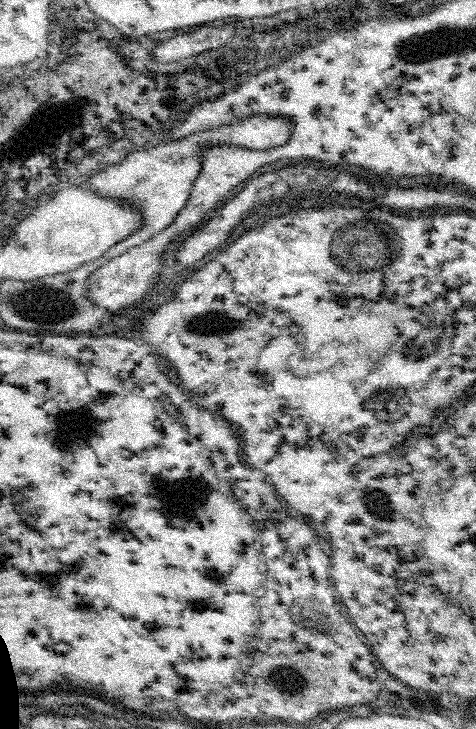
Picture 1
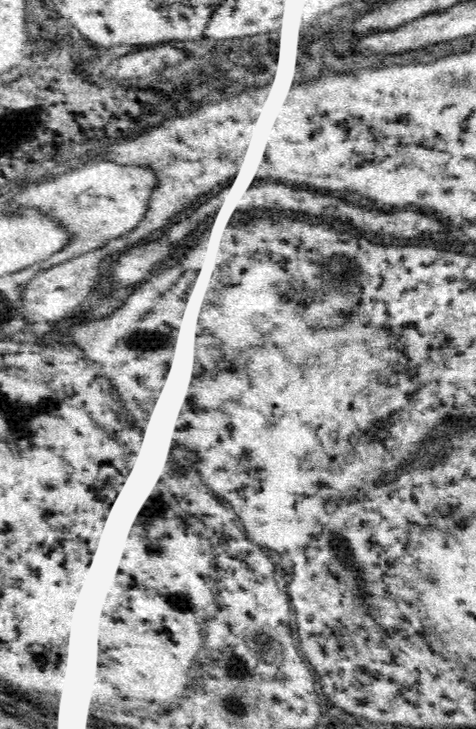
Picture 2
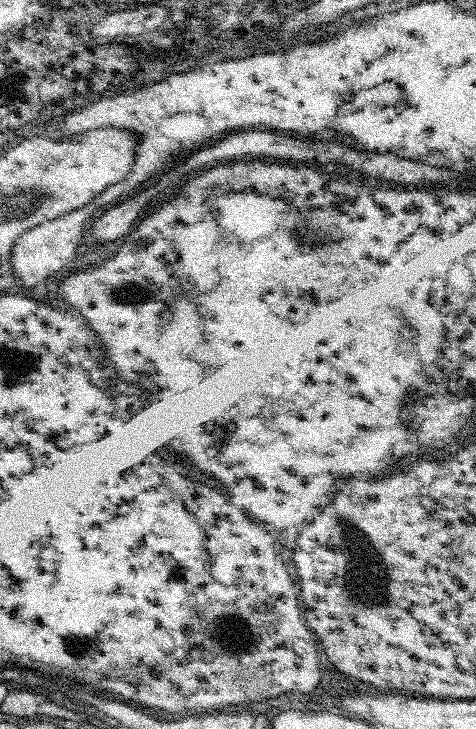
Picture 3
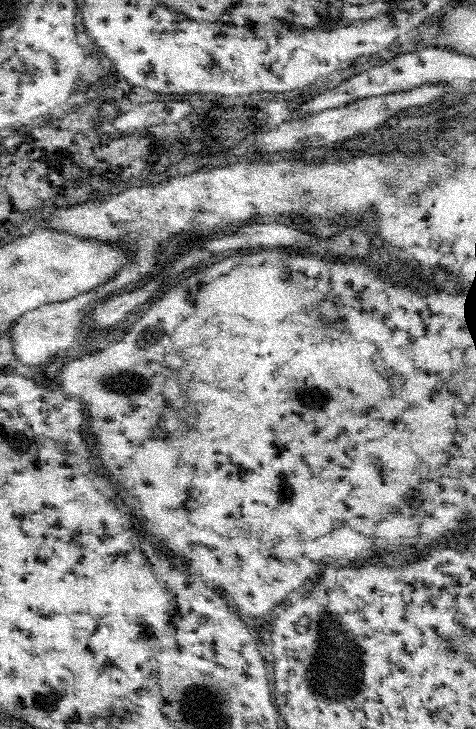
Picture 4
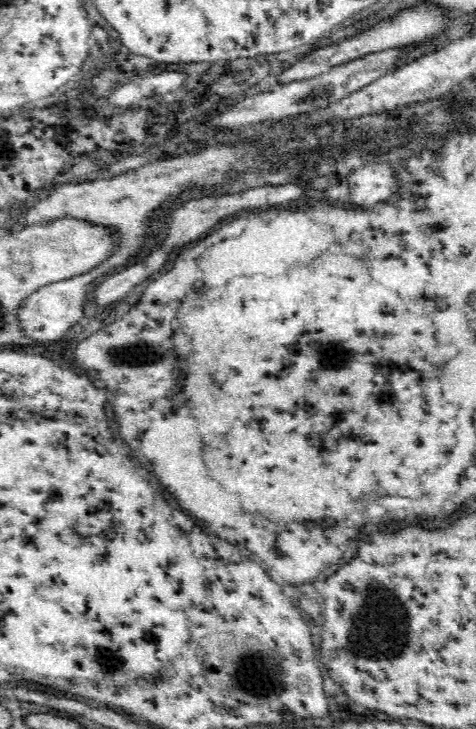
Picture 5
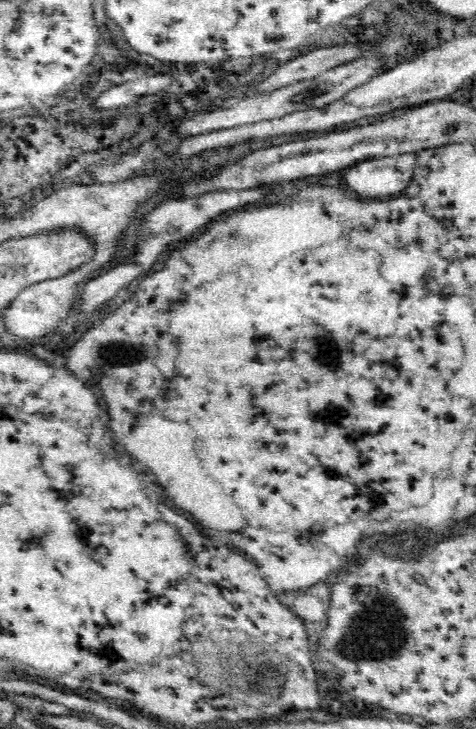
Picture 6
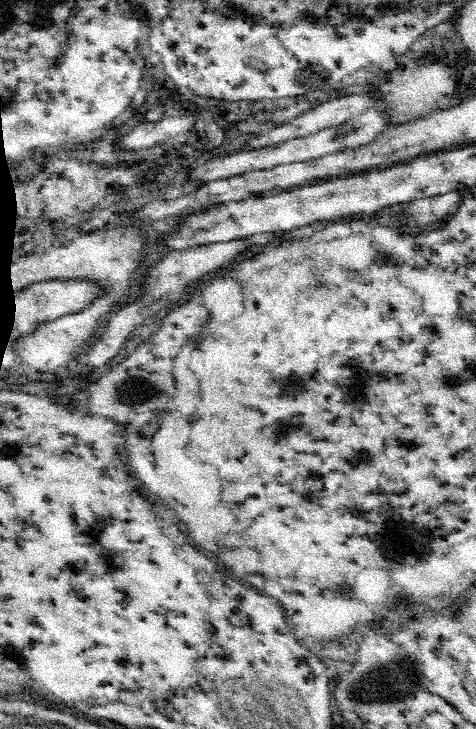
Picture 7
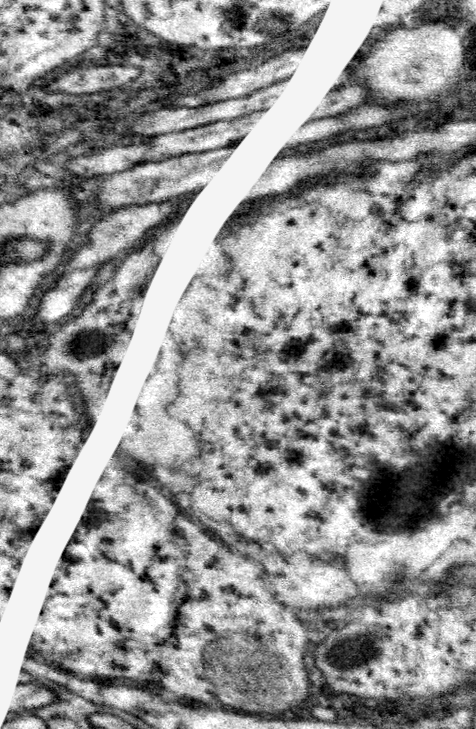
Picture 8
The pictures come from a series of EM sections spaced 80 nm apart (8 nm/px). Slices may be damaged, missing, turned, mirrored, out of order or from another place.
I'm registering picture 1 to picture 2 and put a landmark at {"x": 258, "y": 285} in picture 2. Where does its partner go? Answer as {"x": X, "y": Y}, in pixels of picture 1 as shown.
{"x": 286, "y": 258}

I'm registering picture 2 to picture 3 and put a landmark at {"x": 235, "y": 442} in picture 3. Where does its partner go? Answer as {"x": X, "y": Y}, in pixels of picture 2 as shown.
{"x": 241, "y": 469}

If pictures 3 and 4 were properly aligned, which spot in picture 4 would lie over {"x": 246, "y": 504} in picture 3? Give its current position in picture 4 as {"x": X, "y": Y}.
{"x": 223, "y": 578}

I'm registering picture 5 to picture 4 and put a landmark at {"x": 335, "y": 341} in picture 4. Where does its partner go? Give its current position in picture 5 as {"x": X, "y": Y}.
{"x": 356, "y": 298}

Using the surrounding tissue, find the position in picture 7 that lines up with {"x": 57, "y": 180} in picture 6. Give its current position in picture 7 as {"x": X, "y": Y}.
{"x": 92, "y": 216}

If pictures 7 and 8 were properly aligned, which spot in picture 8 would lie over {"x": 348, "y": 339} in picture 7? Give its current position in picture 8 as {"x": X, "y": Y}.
{"x": 339, "y": 303}

